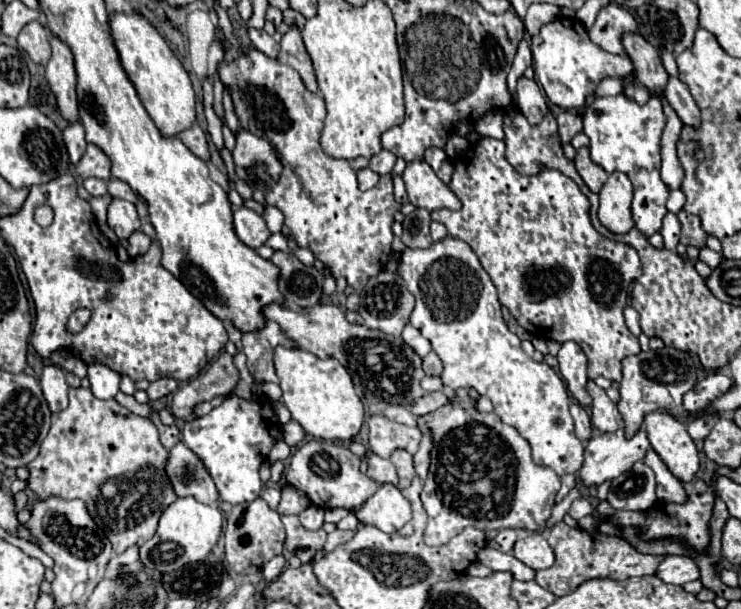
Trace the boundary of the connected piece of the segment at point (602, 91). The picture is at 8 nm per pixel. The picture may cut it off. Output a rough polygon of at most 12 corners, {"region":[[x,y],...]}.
{"region":[[620,78],[600,82],[596,86],[596,98],[614,96],[624,90]]}

